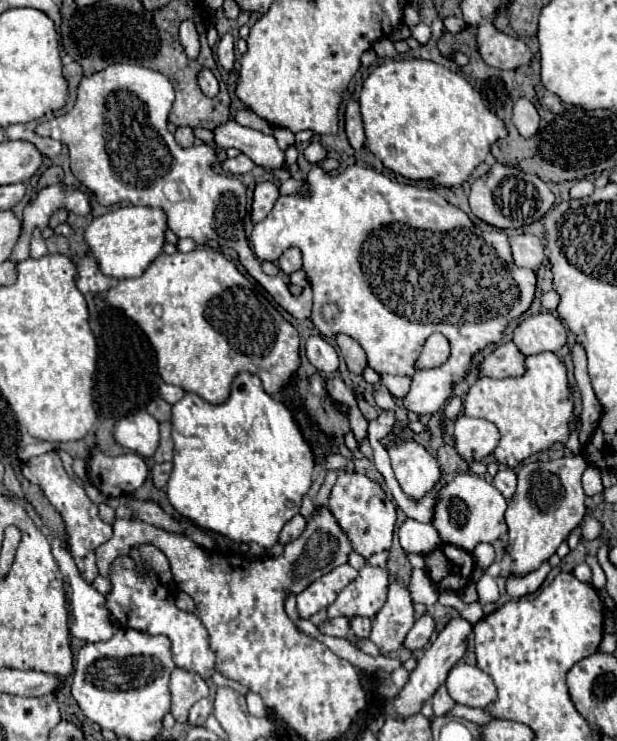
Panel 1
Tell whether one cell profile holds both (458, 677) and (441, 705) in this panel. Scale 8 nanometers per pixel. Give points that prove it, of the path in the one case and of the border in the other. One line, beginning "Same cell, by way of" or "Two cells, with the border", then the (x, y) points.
Two cells, with the border (444, 686), (446, 690), (449, 692), (451, 699), (453, 699), (453, 701), (455, 701), (456, 704)

